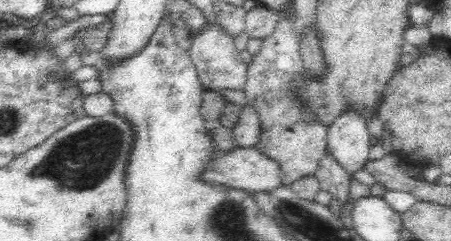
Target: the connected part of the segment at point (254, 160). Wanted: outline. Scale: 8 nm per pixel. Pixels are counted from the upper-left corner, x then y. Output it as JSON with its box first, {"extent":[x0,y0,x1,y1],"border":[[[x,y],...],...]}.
{"extent":[202,147,282,193],"border":[[[235,147],[231,152],[220,152],[212,159],[202,172],[202,181],[222,184],[238,190],[246,190],[250,193],[270,192],[277,189],[282,183],[282,170],[279,164],[262,154],[257,147]]]}

